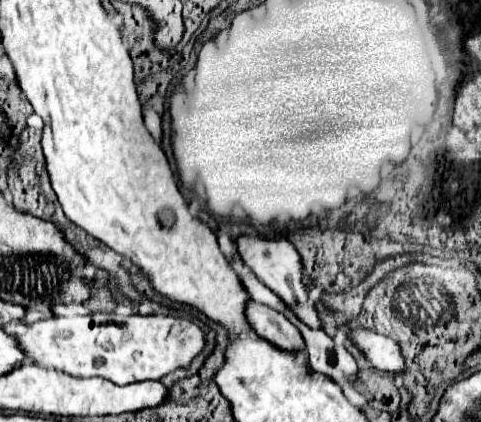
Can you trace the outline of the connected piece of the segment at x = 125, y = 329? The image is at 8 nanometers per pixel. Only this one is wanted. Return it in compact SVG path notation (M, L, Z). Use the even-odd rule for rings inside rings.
M94 313L76 317L50 317L16 333L28 357L48 369L64 371L72 377L104 377L116 385L130 385L146 379L162 379L164 375L184 369L198 357L206 347L206 333L190 319L180 319L172 315L116 315L116 313Z

